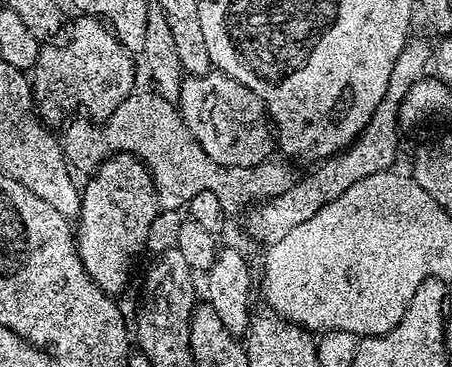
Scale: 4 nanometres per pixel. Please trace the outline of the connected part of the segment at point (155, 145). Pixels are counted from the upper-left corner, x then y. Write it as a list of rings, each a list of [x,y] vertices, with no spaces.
[[[139,89],[120,104],[109,118],[105,119],[99,134],[87,140],[90,154],[97,160],[105,159],[119,152],[129,152],[142,159],[156,179],[159,203],[170,210],[185,207],[196,196],[196,192],[216,192],[220,196],[220,208],[227,216],[234,216],[243,210],[249,211],[255,204],[267,202],[270,198],[288,192],[296,181],[296,175],[282,162],[267,160],[259,166],[221,166],[200,148],[200,144],[186,127],[179,107],[164,100],[153,89]]]

